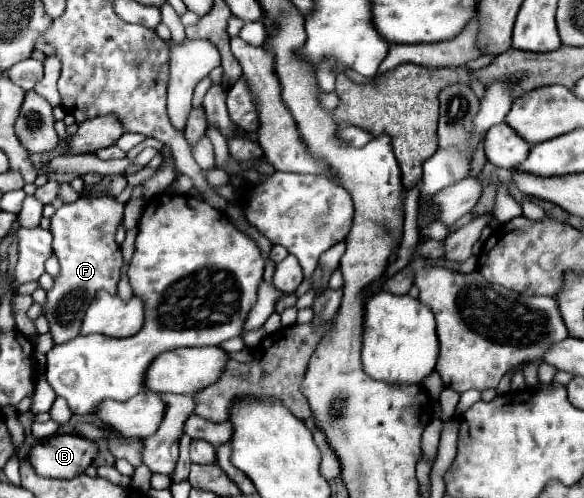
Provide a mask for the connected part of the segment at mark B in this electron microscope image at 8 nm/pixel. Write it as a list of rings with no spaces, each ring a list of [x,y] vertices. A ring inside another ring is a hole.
[[[54,435],[38,441],[30,451],[30,463],[42,477],[72,479],[82,475],[98,455],[98,445],[80,435]]]

